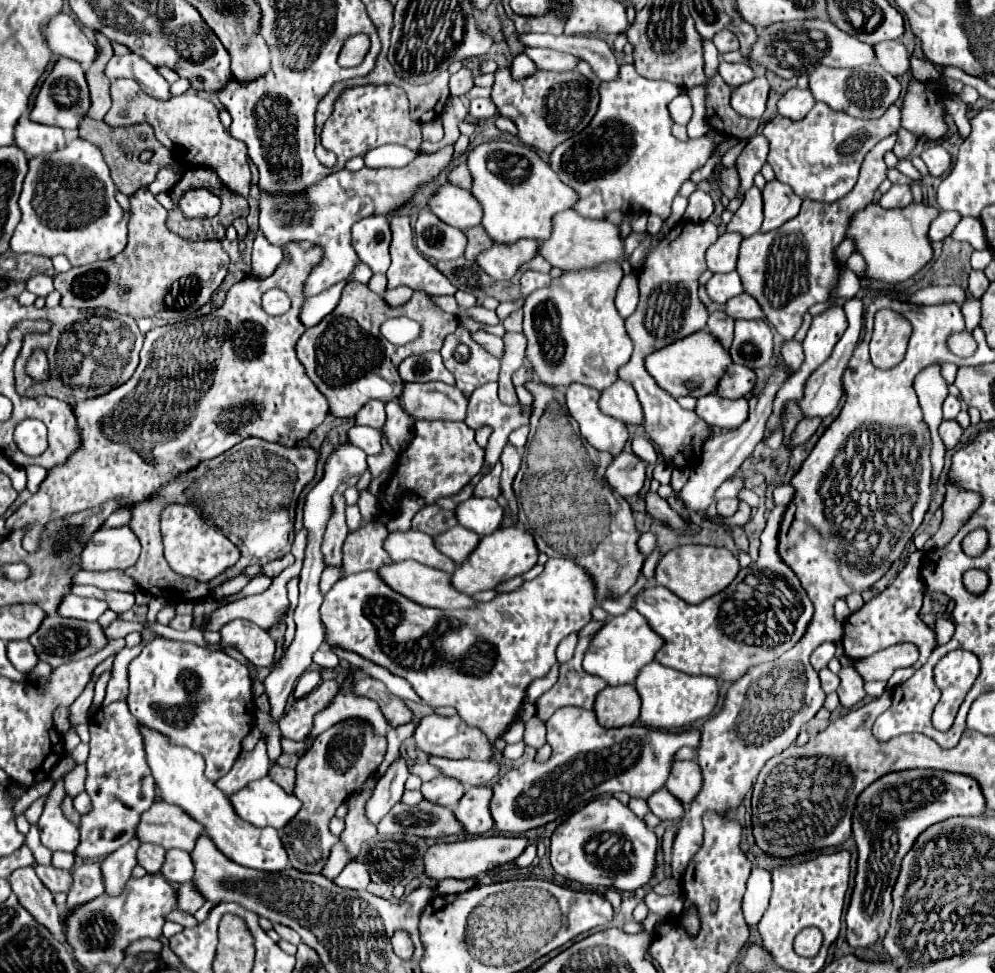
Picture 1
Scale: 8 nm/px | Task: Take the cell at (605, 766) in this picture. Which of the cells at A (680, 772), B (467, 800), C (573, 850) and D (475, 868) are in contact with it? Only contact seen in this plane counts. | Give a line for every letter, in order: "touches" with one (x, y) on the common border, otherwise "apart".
A: touches (670, 772)
B: touches (489, 808)
C: touches (589, 801)
D: touches (509, 833)

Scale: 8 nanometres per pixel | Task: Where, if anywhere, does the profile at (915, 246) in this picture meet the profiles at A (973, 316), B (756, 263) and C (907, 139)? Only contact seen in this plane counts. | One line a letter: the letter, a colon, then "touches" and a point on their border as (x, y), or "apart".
A: apart
B: touches (853, 214)
C: apart

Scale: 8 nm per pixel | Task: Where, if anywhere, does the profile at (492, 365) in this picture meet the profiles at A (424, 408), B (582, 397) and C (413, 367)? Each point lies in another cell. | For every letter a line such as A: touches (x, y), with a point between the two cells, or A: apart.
A: touches (461, 391)
B: apart
C: touches (446, 367)

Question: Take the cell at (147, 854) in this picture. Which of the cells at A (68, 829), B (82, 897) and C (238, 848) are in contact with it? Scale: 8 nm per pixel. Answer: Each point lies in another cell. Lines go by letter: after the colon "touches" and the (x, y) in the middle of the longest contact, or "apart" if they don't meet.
A: apart
B: apart
C: apart

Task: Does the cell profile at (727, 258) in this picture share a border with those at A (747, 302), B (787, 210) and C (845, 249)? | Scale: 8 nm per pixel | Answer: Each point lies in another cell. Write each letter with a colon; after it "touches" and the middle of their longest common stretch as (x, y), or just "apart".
A: apart
B: apart
C: apart

